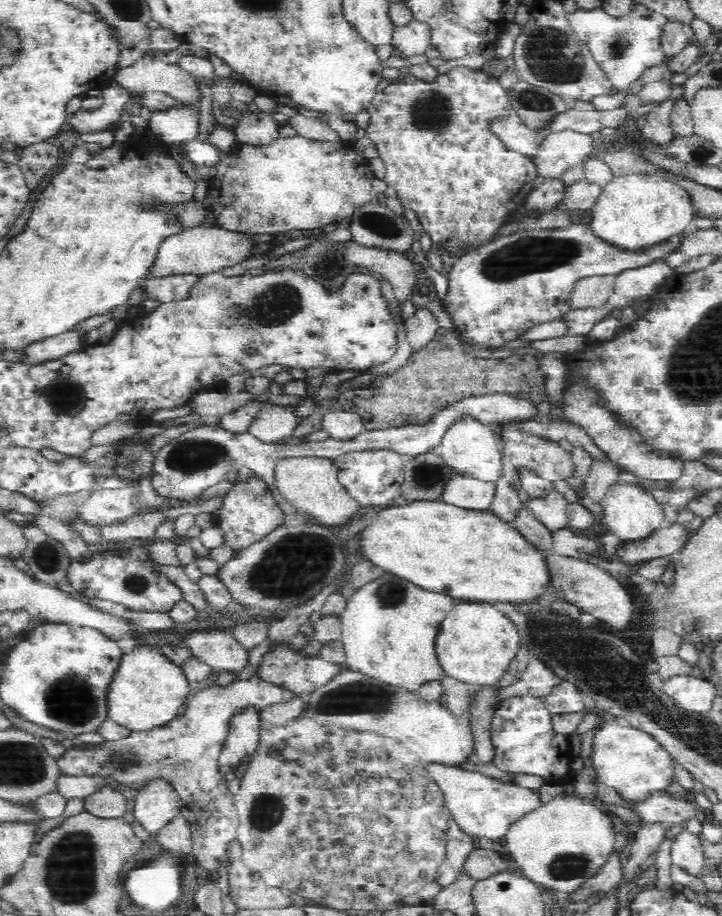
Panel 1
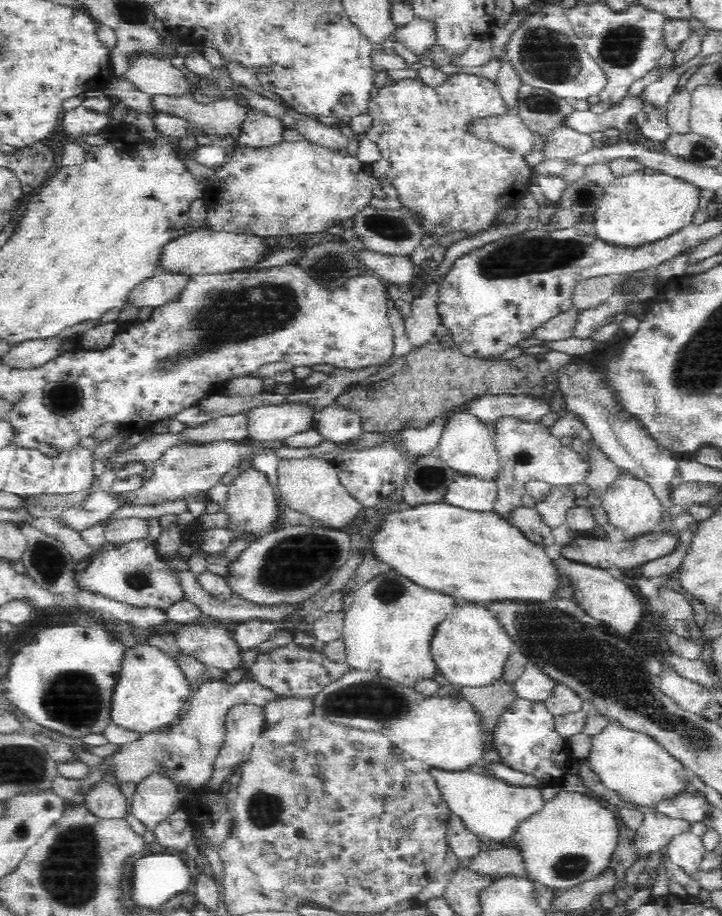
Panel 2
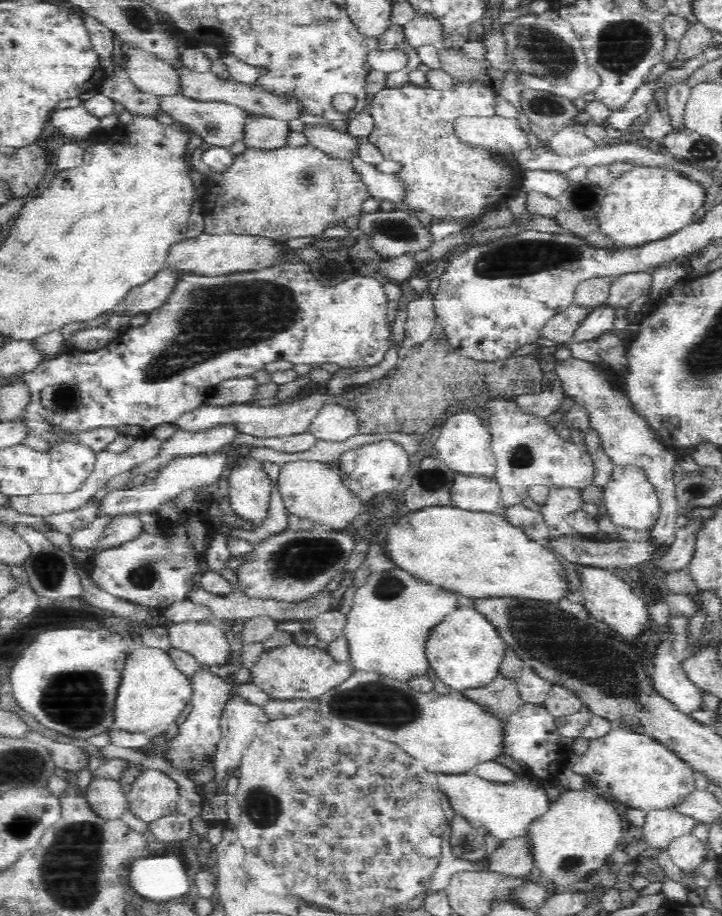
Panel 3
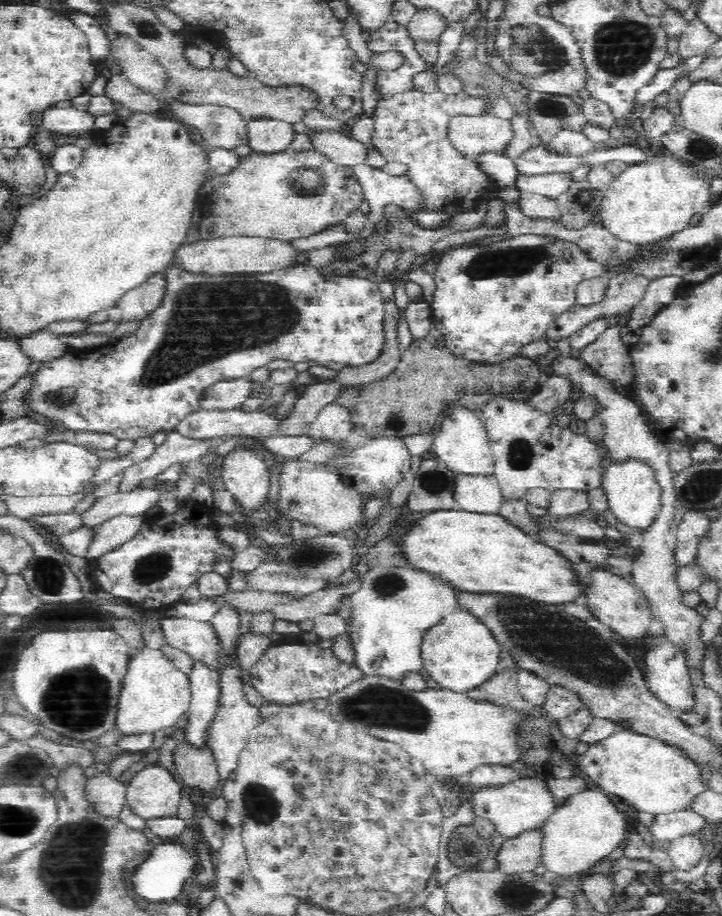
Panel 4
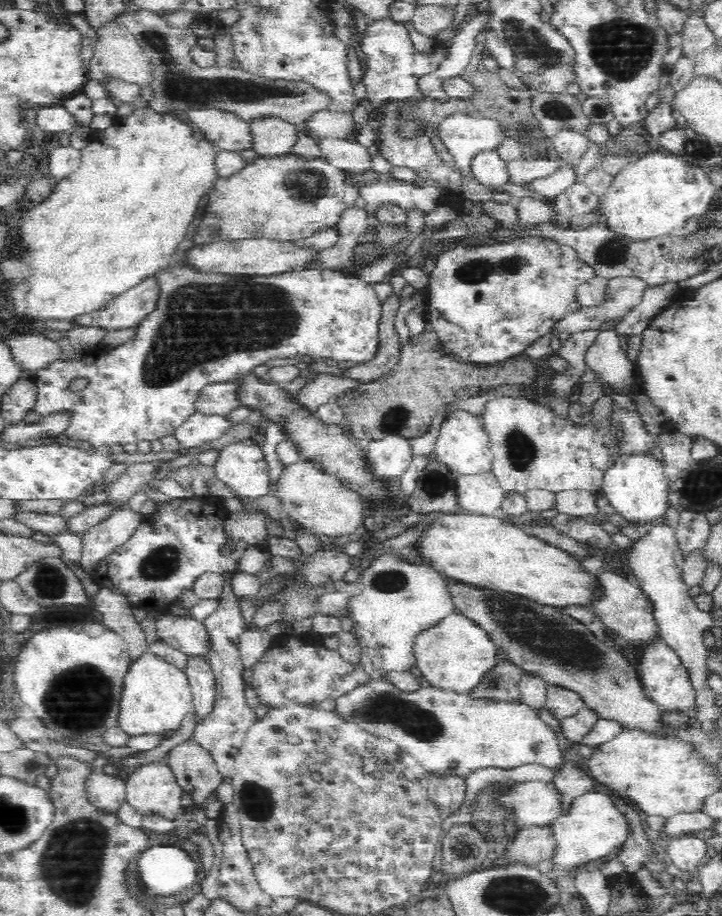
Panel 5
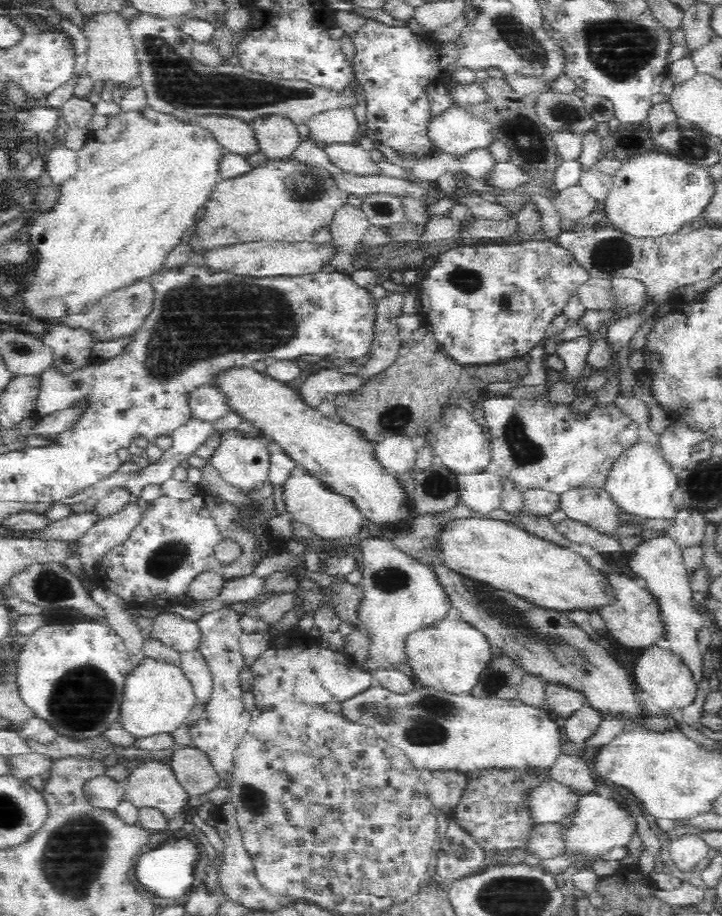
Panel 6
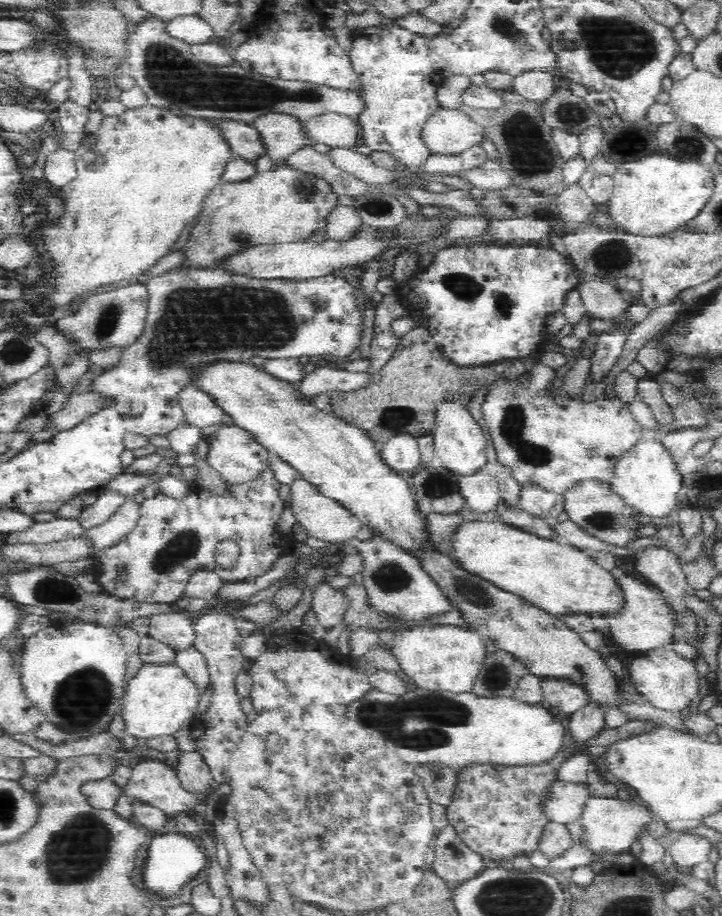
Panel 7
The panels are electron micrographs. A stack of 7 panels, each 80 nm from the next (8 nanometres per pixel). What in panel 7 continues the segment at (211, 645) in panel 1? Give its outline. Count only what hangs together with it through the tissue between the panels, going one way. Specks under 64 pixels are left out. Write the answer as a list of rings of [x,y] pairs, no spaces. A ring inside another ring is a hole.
[[[164,612],[149,616],[149,635],[173,649],[193,646],[194,629],[190,615],[177,612]]]

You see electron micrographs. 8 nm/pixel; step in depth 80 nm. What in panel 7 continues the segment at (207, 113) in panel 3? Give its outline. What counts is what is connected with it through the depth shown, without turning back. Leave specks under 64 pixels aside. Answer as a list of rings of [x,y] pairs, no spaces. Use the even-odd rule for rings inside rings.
[[[226,120],[223,124],[225,124],[225,136],[228,137],[234,156],[238,159],[255,164],[260,156],[267,155],[262,135],[252,124]]]

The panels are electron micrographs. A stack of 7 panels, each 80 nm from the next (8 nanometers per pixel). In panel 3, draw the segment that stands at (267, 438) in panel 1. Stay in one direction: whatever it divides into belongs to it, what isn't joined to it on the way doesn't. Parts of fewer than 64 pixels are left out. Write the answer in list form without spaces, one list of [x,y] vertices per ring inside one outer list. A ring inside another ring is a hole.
[[[324,384],[324,388],[314,388],[310,395],[305,398],[294,398],[277,406],[246,405],[240,402],[230,403],[227,407],[214,407],[204,404],[200,408],[182,415],[176,426],[179,431],[189,434],[204,434],[204,432],[218,430],[218,428],[232,428],[237,434],[248,434],[256,438],[304,434],[320,409],[325,404],[334,402],[334,400],[335,395],[331,394],[329,388]]]

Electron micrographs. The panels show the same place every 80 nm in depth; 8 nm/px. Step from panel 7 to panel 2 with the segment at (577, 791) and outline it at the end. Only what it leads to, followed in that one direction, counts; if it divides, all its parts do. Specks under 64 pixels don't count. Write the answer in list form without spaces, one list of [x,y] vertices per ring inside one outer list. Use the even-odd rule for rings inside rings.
[[[431,770],[435,785],[442,792],[443,801],[454,815],[458,815],[470,831],[497,842],[508,842],[520,832],[525,820],[538,814],[546,806],[541,786],[507,784],[471,771],[444,772]]]

